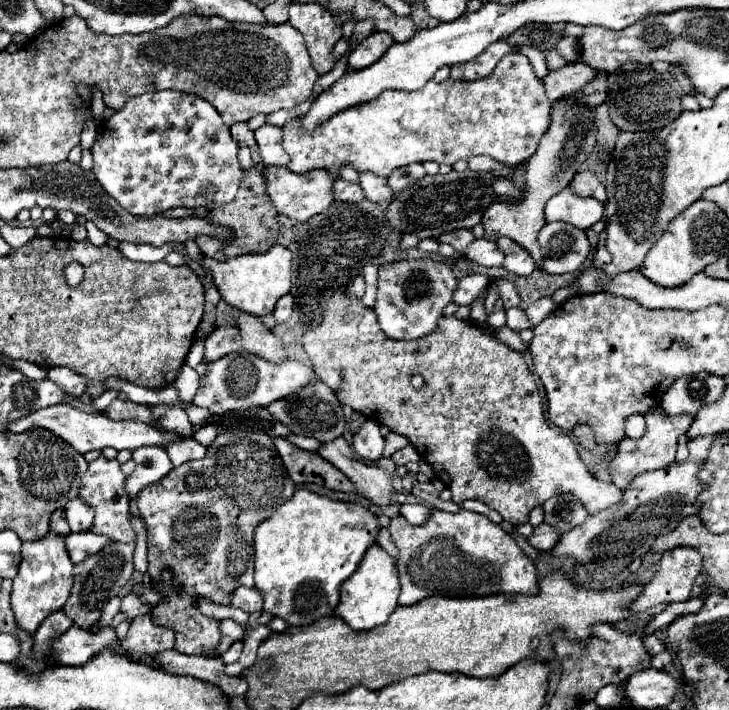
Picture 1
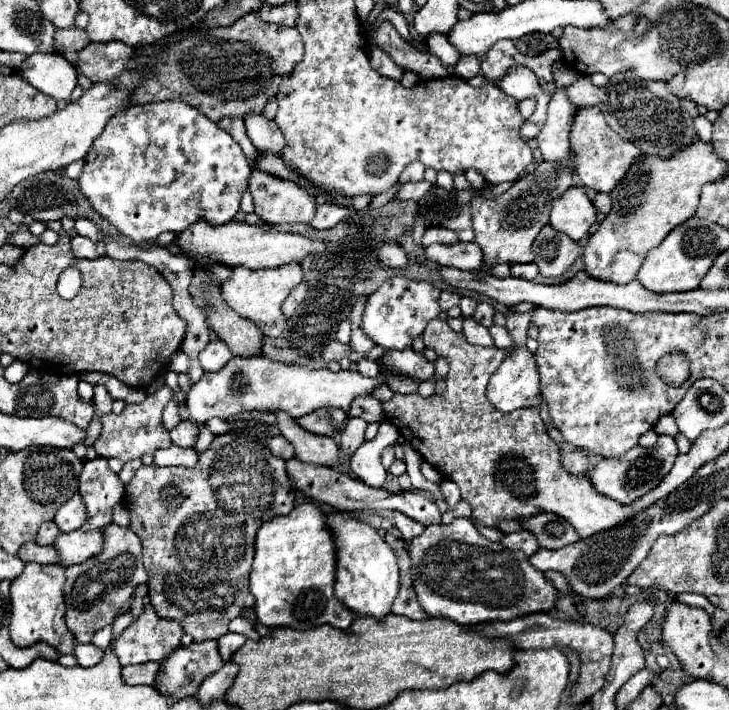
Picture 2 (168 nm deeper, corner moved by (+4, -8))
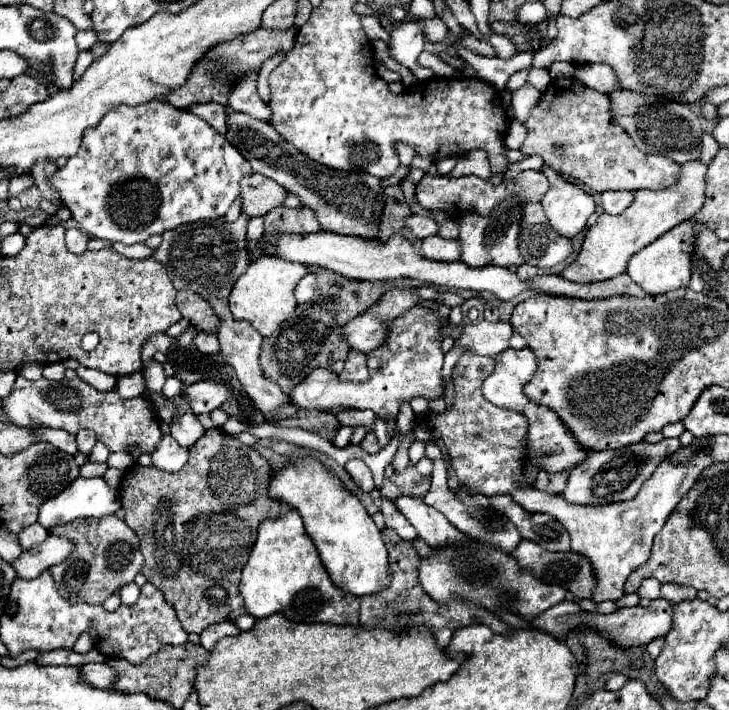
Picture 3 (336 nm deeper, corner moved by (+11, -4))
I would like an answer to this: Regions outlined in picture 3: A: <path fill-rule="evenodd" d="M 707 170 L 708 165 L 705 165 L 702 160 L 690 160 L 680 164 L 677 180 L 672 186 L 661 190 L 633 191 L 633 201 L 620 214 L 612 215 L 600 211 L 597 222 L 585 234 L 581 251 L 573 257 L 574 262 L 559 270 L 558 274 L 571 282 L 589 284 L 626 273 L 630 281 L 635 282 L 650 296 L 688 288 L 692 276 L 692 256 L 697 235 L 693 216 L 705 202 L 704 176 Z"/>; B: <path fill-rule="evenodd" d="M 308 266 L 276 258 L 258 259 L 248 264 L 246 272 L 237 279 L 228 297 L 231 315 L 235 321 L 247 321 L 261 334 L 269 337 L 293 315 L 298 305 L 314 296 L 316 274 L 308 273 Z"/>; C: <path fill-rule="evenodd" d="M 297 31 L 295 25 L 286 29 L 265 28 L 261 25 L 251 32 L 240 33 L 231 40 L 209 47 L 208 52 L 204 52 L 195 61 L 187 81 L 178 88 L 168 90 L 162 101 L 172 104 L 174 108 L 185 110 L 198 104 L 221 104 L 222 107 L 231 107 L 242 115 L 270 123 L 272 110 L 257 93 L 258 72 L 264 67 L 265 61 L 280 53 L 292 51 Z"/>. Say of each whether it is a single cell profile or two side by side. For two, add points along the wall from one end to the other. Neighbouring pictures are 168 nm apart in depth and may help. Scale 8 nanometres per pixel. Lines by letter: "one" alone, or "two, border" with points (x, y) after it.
A: two, border (692, 219), (679, 222), (637, 251), (628, 260), (626, 272)
B: two, border (308, 273), (296, 284), (293, 291), (294, 300), (298, 304)
C: two, border (257, 73), (246, 74), (233, 87), (228, 96), (228, 106)

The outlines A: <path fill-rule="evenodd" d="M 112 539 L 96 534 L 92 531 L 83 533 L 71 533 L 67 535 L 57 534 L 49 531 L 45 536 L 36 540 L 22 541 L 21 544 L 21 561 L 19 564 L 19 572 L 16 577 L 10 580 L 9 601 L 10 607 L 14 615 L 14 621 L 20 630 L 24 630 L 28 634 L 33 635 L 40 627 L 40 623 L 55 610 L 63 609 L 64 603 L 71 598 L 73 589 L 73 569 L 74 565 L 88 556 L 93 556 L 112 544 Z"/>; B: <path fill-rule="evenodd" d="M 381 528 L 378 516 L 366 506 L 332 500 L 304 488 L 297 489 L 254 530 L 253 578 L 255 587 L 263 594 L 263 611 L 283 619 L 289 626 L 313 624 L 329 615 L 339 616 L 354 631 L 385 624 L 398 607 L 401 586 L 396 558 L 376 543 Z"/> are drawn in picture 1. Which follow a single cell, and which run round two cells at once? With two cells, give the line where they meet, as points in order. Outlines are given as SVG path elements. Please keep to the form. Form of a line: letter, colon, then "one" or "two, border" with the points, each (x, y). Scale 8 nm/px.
A: two, border (65, 535), (64, 547), (74, 564)
B: two, border (375, 543), (365, 552), (358, 567), (339, 586), (339, 600), (332, 610), (333, 614)

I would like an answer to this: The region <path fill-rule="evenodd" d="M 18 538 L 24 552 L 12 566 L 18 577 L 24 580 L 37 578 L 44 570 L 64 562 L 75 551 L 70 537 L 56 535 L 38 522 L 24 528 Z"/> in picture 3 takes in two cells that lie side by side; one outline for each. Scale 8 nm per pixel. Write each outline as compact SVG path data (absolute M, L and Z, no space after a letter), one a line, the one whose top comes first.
M34 522L34 524L24 528L23 531L19 533L19 543L21 544L21 547L23 547L23 551L26 551L36 547L37 544L44 542L49 533L51 533L51 531L43 528L38 522Z
M49 533L44 542L23 552L20 559L12 564L18 577L24 580L37 578L44 570L64 562L75 551L70 537Z

